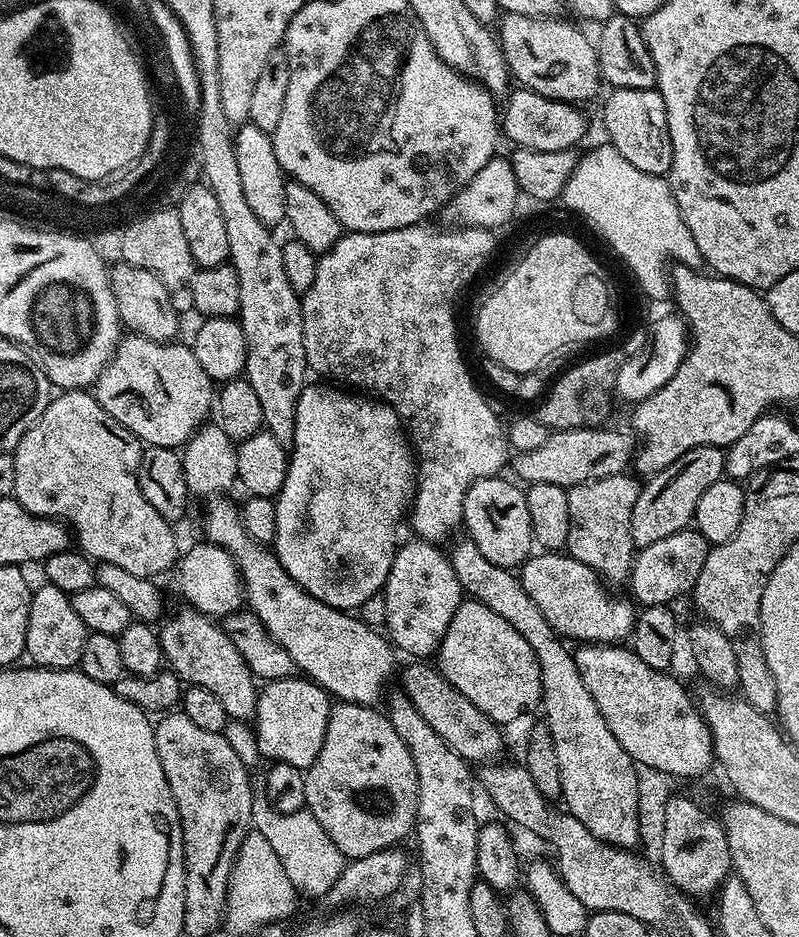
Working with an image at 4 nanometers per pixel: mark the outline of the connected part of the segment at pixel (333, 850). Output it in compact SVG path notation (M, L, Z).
M255 771L251 781L253 829L262 834L266 842L278 854L279 861L285 867L286 874L289 875L290 882L296 888L297 893L322 898L340 877L346 858L330 840L326 830L322 829L318 820L306 808L290 814L281 814L280 811L274 810L266 794L265 771Z

